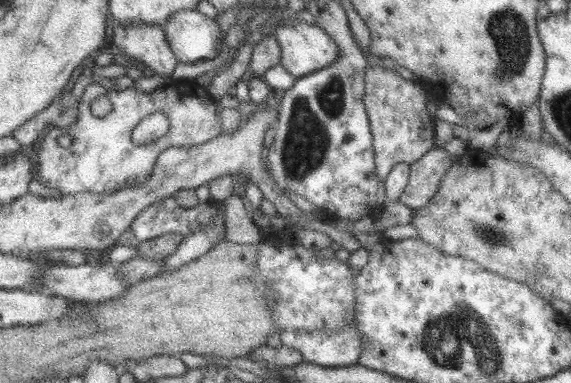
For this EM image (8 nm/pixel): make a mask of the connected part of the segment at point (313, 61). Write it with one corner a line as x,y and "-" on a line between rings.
299,19
292,22
292,25
278,27
272,33
282,46
281,65
296,79
323,70
340,59
338,42
322,26

